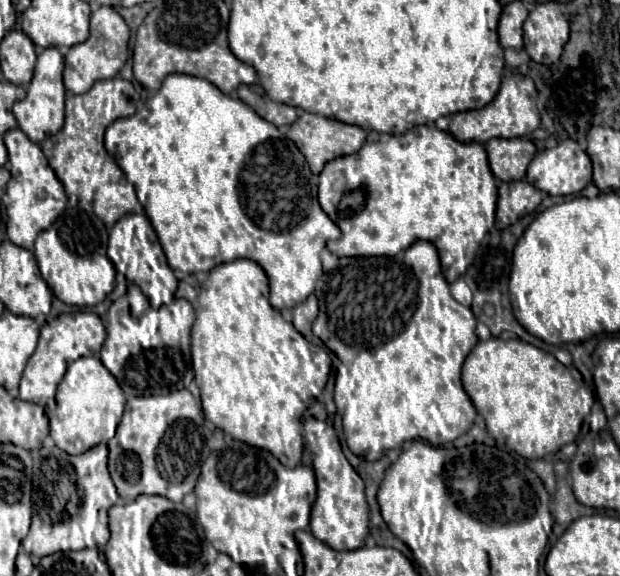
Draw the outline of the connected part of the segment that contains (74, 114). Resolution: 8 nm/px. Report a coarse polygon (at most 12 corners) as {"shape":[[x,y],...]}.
{"shape":[[116,76],[66,96],[40,144],[70,206],[112,226],[144,208],[104,148],[140,96]]}

